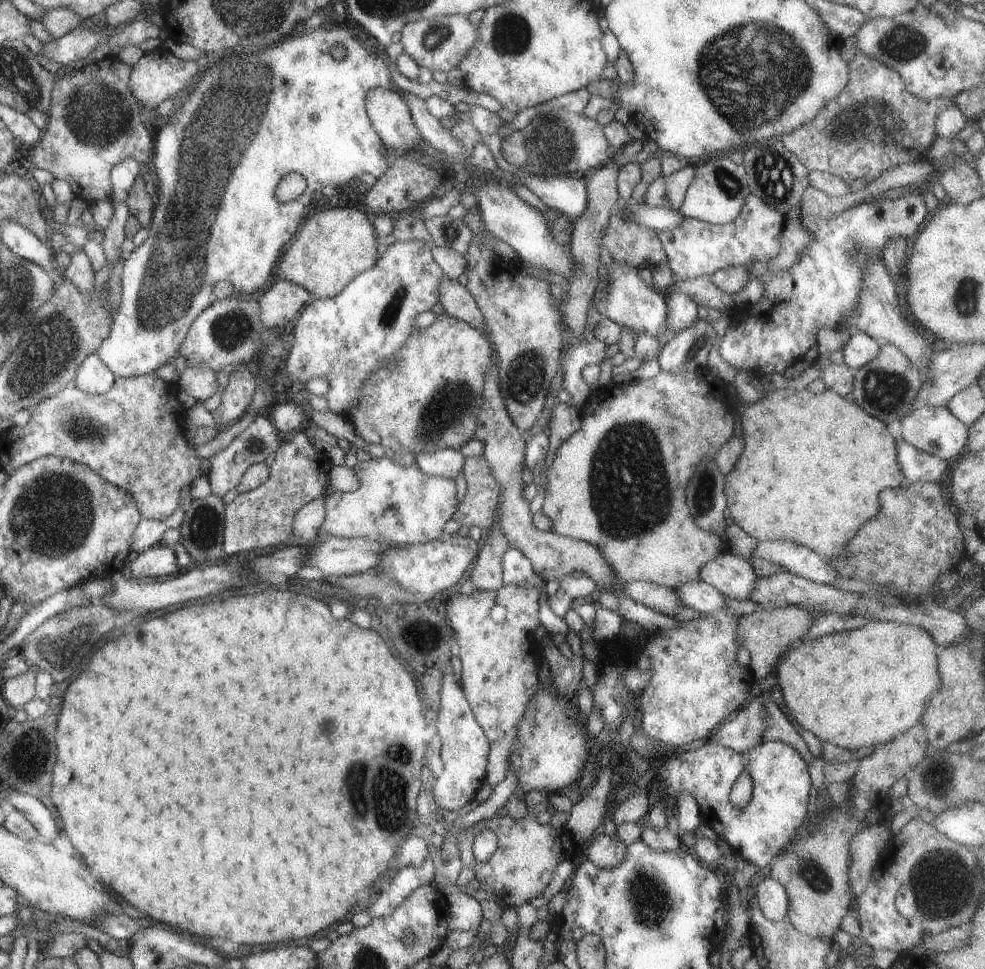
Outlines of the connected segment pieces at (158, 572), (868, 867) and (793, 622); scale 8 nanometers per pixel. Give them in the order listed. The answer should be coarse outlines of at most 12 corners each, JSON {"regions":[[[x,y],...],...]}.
{"regions":[[[171,546],[140,551],[125,578],[169,578],[179,571]],[[885,823],[849,840],[848,883],[853,900],[863,892],[875,859],[889,838]],[[800,607],[739,616],[738,648],[765,679],[813,618]]]}

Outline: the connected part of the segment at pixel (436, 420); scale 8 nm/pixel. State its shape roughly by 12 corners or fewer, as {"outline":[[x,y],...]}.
{"outline":[[437,314],[343,417],[391,454],[471,440],[492,344]]}

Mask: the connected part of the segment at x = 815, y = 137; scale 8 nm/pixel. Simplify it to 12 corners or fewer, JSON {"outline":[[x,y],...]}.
{"outline":[[862,53],[779,141],[851,183],[926,158],[952,100]]}

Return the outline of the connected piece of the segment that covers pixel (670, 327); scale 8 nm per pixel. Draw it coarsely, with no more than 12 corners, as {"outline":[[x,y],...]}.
{"outline":[[681,292],[667,296],[665,343],[698,320],[699,306]]}

